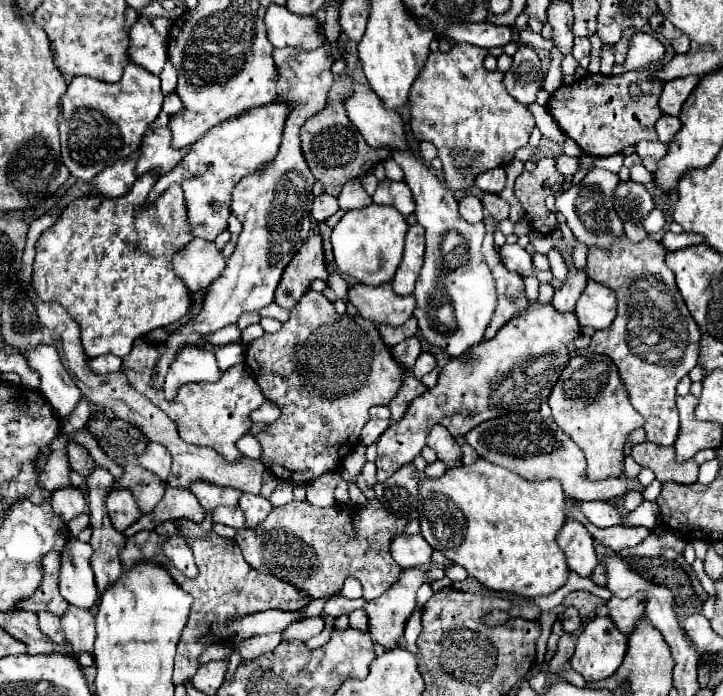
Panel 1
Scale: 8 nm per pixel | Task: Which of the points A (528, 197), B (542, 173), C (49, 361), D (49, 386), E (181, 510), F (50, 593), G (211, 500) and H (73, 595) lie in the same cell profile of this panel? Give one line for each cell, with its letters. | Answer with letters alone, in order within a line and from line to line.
A B
C D
E
F
G
H

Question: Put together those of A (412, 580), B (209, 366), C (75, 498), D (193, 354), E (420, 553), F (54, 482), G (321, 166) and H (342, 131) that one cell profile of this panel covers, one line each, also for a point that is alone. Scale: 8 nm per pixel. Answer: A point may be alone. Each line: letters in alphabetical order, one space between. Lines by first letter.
A
B D
C
E
F
G H

